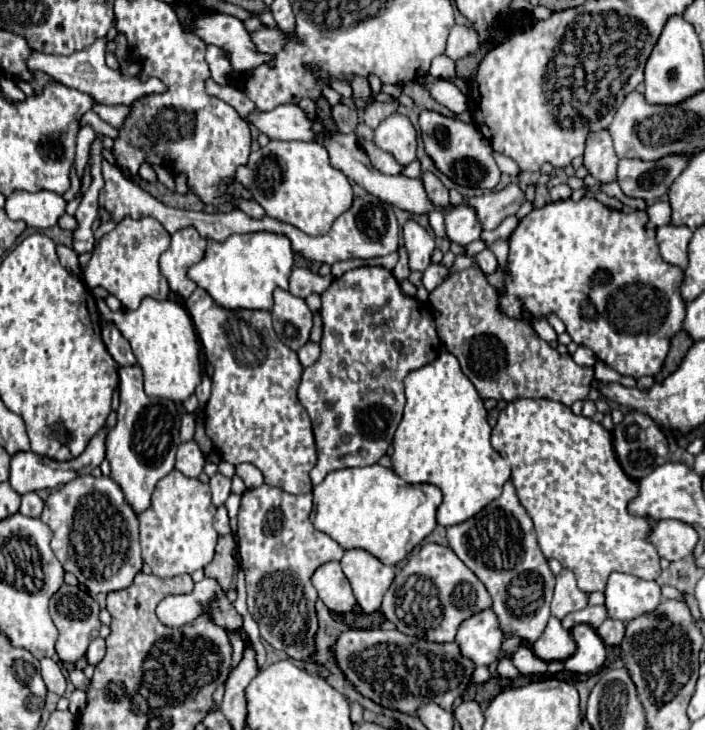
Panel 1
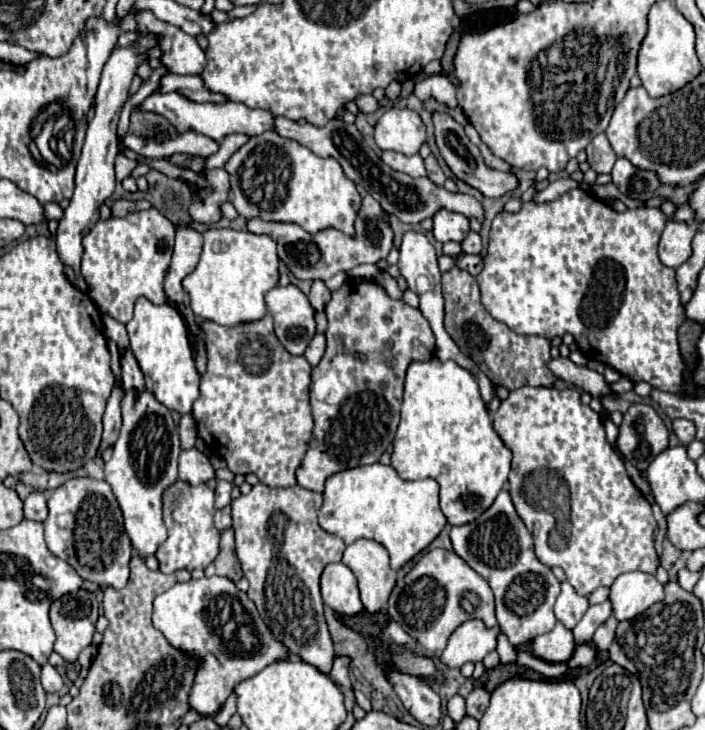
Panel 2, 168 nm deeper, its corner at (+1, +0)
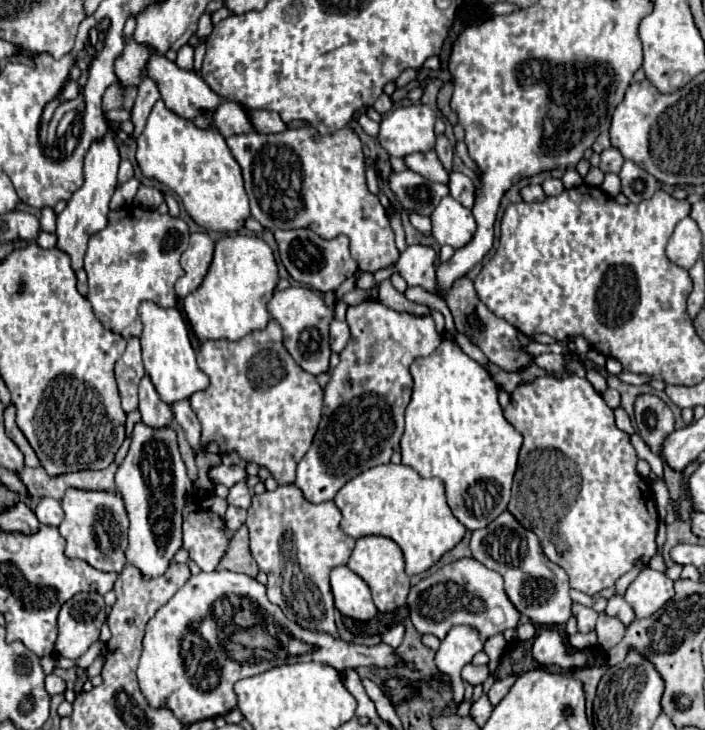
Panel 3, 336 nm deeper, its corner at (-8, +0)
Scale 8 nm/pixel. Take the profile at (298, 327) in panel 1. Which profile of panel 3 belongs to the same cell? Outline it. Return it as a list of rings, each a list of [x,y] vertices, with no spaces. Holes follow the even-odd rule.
[[[290,286],[286,290],[276,290],[272,300],[268,302],[268,312],[272,318],[282,326],[282,344],[294,358],[294,362],[314,374],[320,376],[322,372],[330,370],[330,322],[334,320],[332,310],[324,304],[324,300],[306,286]]]

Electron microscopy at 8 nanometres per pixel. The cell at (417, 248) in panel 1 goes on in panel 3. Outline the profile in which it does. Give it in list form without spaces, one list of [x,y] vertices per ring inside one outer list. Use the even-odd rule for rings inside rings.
[[[408,246],[396,262],[396,272],[408,286],[420,286],[428,292],[436,292],[436,252],[428,246]]]

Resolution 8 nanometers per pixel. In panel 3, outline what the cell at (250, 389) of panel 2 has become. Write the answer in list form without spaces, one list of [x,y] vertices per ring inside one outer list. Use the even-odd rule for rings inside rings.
[[[270,320],[264,330],[250,332],[238,342],[228,340],[210,340],[200,344],[196,354],[198,366],[210,378],[210,386],[202,392],[190,396],[190,406],[200,420],[202,436],[200,450],[212,454],[238,452],[242,460],[256,462],[270,470],[272,478],[282,484],[292,484],[296,478],[296,466],[300,458],[310,448],[310,442],[316,434],[320,414],[322,414],[322,388],[316,382],[316,376],[306,374],[282,346],[282,328],[278,322]]]

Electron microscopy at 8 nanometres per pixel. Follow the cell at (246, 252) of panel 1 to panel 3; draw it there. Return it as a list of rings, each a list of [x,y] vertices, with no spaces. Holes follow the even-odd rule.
[[[226,236],[226,238],[216,242],[214,260],[212,260],[210,272],[206,274],[202,286],[196,292],[192,292],[184,298],[184,314],[186,314],[192,330],[196,332],[196,336],[200,340],[230,340],[230,342],[236,342],[236,340],[244,338],[248,332],[266,328],[266,324],[270,320],[266,304],[272,298],[276,282],[278,282],[278,266],[276,266],[276,260],[274,260],[274,254],[272,254],[270,246],[262,238],[256,238],[256,236]]]

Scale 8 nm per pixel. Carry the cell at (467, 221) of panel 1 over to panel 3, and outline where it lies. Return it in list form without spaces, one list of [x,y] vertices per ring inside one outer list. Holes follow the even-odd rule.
[[[444,196],[438,202],[430,214],[430,222],[432,236],[440,246],[448,244],[452,248],[462,248],[472,240],[476,232],[476,220],[472,212],[452,196]]]

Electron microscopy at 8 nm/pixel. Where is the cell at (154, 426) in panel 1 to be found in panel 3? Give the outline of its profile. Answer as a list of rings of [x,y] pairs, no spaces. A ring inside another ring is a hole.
[[[142,422],[134,426],[130,452],[116,472],[116,488],[122,494],[130,520],[126,560],[140,570],[144,580],[158,578],[182,546],[182,508],[194,490],[172,428],[154,430]]]

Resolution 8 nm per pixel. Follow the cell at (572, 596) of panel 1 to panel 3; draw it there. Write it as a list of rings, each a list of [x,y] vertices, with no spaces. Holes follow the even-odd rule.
[[[574,604],[574,614],[578,618],[578,630],[580,632],[590,632],[596,626],[596,618],[598,614],[592,608],[586,608],[582,604]]]

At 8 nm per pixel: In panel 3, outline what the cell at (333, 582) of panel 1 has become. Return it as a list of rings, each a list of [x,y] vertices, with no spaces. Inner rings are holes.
[[[338,566],[332,570],[330,586],[334,594],[334,604],[340,610],[340,614],[362,622],[376,616],[378,610],[372,602],[370,588],[348,566]]]

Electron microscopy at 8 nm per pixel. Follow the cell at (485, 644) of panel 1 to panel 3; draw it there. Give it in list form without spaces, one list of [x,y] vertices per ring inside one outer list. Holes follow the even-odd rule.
[[[452,626],[446,638],[440,642],[436,652],[436,666],[440,672],[452,678],[453,700],[456,704],[464,701],[465,683],[460,678],[460,670],[482,648],[484,642],[478,638],[478,632],[472,626]]]

